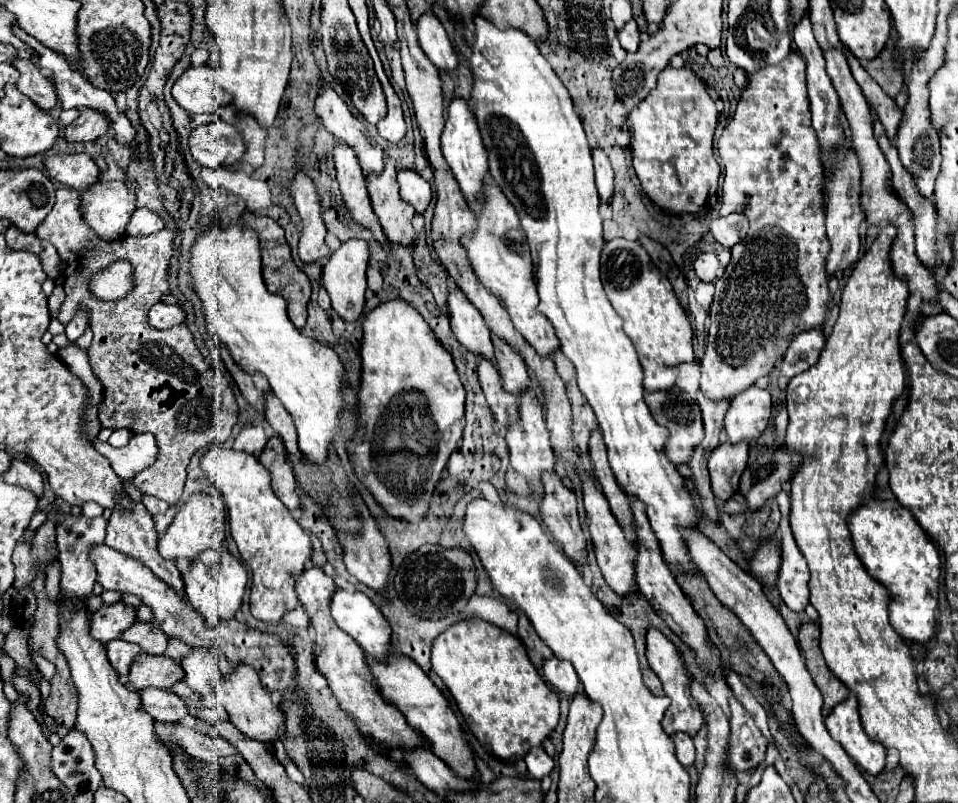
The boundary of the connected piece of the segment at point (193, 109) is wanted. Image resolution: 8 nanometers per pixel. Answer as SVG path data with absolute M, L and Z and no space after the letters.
M211 65L201 67L189 67L173 85L171 89L175 101L189 113L217 113L219 107L231 103L231 95L219 87L217 71Z

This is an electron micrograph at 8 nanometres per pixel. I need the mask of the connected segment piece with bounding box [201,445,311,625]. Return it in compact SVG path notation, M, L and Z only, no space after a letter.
M217 445L203 455L201 469L221 489L229 509L231 537L251 569L251 615L275 625L287 611L299 605L295 595L295 575L305 569L307 559L311 557L311 539L291 517L289 509L277 499L269 485L269 473L251 453Z

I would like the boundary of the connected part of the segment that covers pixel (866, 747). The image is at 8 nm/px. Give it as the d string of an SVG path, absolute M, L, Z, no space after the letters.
M853 693L843 703L839 703L835 711L831 711L831 715L825 719L825 727L829 735L841 743L847 755L867 773L877 775L883 771L885 747L865 733L859 719L859 703Z

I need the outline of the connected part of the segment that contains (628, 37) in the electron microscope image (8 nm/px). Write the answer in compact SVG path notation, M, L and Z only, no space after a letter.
M631 19L621 31L619 31L619 41L621 41L621 47L629 53L635 53L637 47L639 47L639 29L637 29L637 23Z

